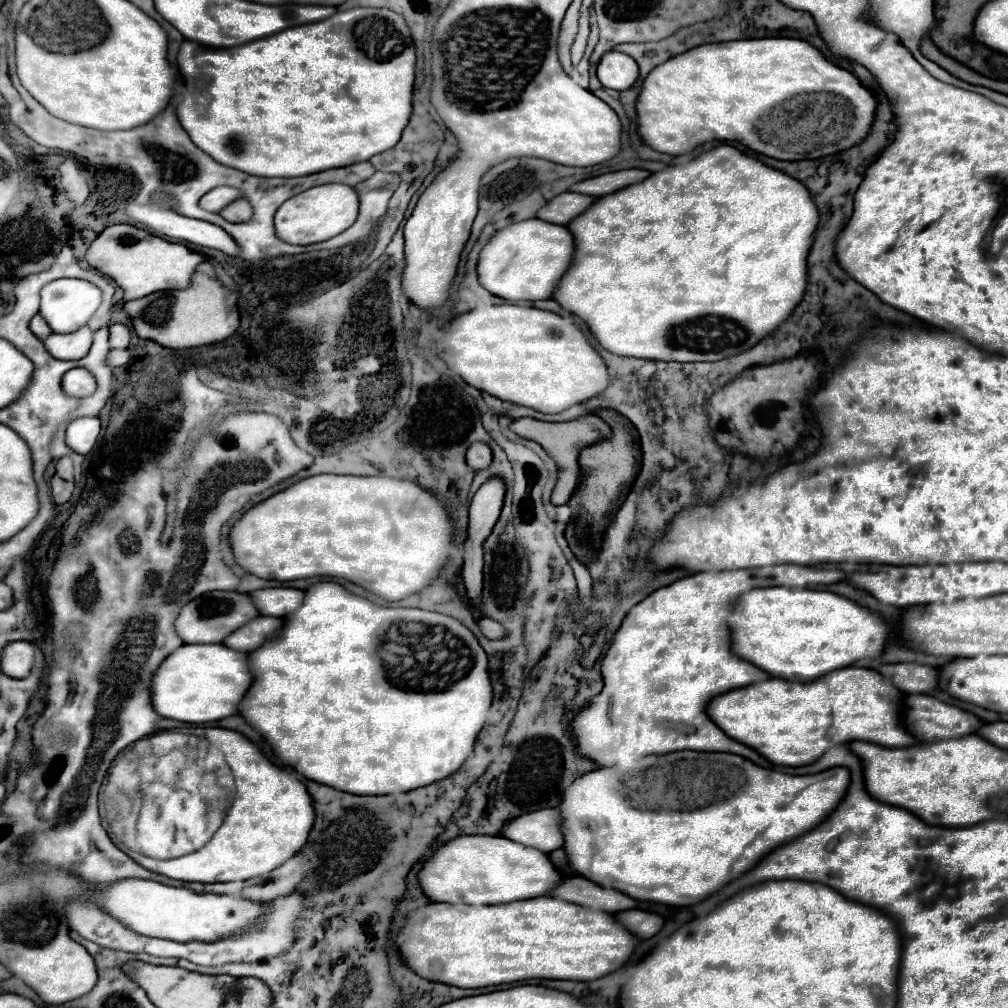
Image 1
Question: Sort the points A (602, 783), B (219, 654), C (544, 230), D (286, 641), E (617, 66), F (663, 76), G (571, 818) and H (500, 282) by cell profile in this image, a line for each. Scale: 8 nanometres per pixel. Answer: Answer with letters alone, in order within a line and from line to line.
A G
B
C H
D
E
F

